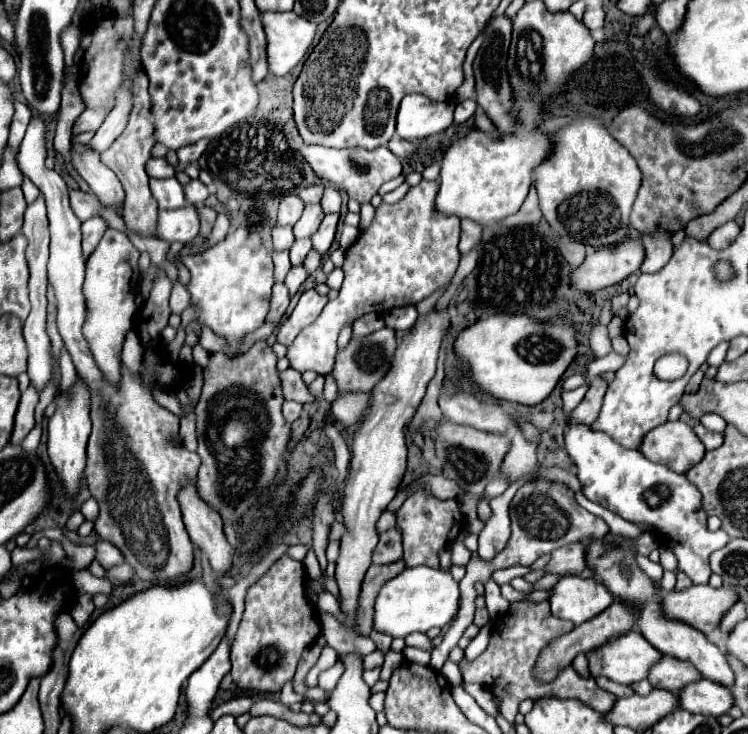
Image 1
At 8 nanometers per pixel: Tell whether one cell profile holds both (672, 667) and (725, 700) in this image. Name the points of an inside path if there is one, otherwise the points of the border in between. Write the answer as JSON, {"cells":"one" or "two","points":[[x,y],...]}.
{"cells":"two","points":[[678,692],[682,690],[682,688],[685,688],[686,686],[693,684],[694,682],[702,681],[703,678]]}

